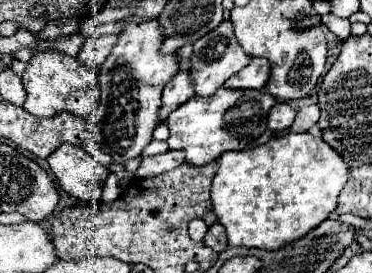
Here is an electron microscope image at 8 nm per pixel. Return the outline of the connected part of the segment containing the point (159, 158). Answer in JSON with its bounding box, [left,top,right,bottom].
[137,151,185,179]

